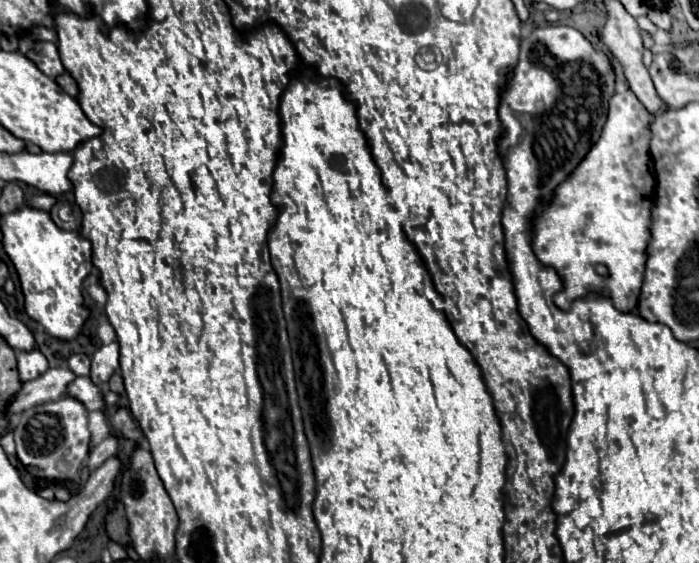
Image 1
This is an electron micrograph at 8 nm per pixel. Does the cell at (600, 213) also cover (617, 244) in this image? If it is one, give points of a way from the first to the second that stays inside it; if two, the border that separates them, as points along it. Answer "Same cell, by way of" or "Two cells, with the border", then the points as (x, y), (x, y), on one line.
Same cell, by way of (610, 229)

